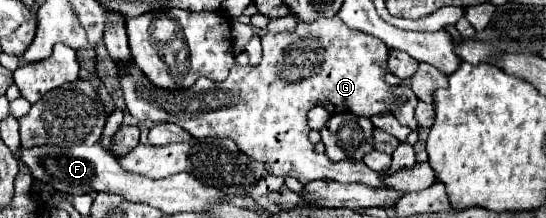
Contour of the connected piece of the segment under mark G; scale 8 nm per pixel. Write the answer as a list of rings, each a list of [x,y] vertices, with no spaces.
[[[337,16],[333,18],[317,18],[313,24],[299,22],[297,32],[283,32],[283,34],[265,34],[263,36],[263,60],[257,68],[251,66],[233,66],[229,78],[225,82],[211,82],[207,78],[199,78],[193,88],[187,90],[161,90],[153,86],[145,74],[131,62],[129,66],[123,66],[119,70],[119,82],[125,92],[125,104],[131,116],[135,116],[139,122],[173,122],[187,130],[193,138],[231,138],[237,144],[237,150],[247,154],[249,158],[263,162],[265,170],[273,176],[293,176],[301,184],[307,184],[311,180],[335,180],[343,184],[359,182],[369,188],[383,188],[383,178],[365,166],[363,162],[331,162],[327,156],[317,154],[313,150],[313,144],[309,142],[309,126],[307,126],[307,112],[311,106],[325,106],[331,114],[349,110],[357,116],[375,116],[385,110],[391,110],[393,106],[403,104],[403,100],[391,96],[393,86],[389,86],[383,80],[383,74],[387,72],[383,68],[383,62],[387,58],[387,46],[377,40],[371,34],[365,34],[361,30],[353,30],[345,26]]]

